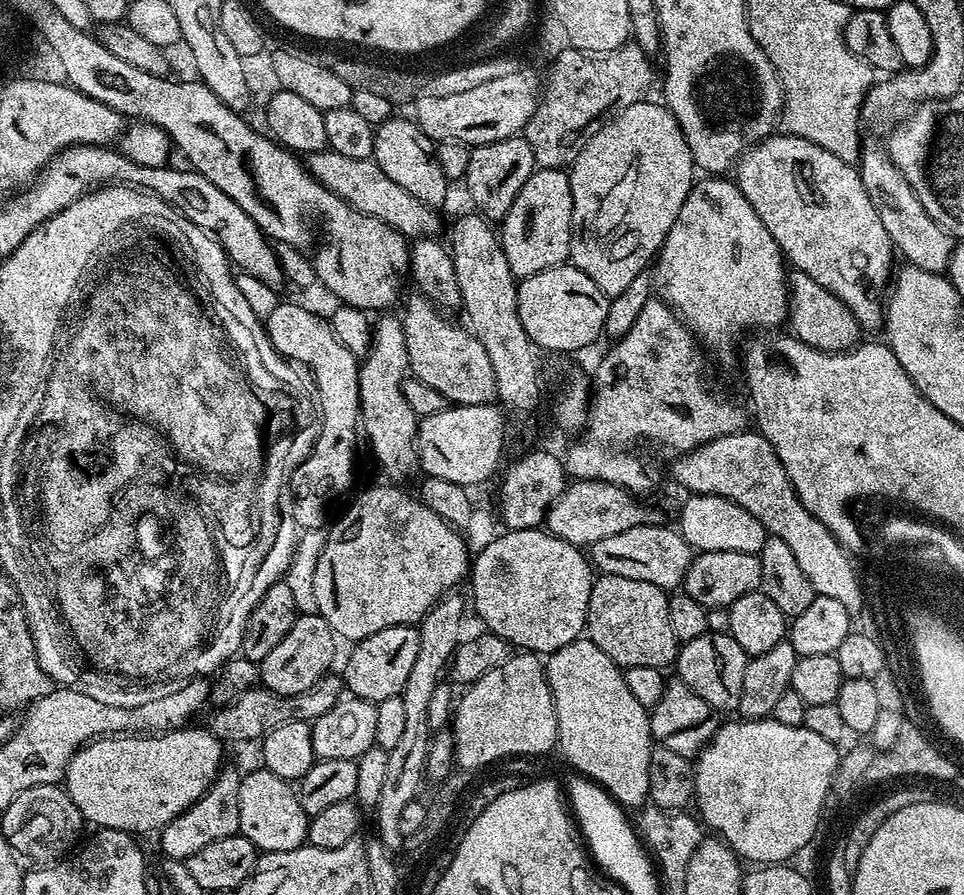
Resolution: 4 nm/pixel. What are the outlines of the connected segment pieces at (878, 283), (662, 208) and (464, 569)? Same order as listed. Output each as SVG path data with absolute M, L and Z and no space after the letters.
M773 134L760 143L753 144L736 161L734 182L754 206L766 230L774 234L774 240L778 242L785 261L795 271L810 274L814 282L826 286L826 290L842 298L842 302L850 306L850 314L858 318L865 333L879 333L884 327L886 297L889 295L890 281L894 276L894 249L890 234L886 234L886 226L882 226L876 203L872 201L870 194L866 194L866 186L862 186L859 171L853 165L842 162L838 154L830 154L830 150L822 150L822 146L801 136L780 135Z
M648 98L642 99L634 106L626 106L626 110L615 113L611 118L608 118L612 120L605 119L585 140L584 145L580 148L578 158L574 158L574 162L567 169L570 194L574 198L572 241L568 251L570 262L578 270L582 270L582 274L586 274L586 278L591 278L594 281L594 286L598 286L598 290L602 290L602 294L606 294L609 298L622 294L622 290L626 290L626 286L630 286L630 282L634 282L634 278L638 278L638 274L645 272L653 263L654 257L664 244L666 234L670 234L670 226L674 226L674 218L678 218L678 210L682 210L682 202L686 202L694 183L694 175L692 176L694 165L690 146L674 114L663 103L651 104L650 101L651 99Z
M383 482L377 488L368 488L344 513L340 516L340 521L327 529L324 538L324 549L318 558L318 566L314 569L314 602L316 603L316 612L326 618L326 622L332 627L333 632L341 641L355 642L366 638L370 634L378 634L378 630L386 630L390 626L409 626L419 625L425 614L432 609L432 605L440 599L441 596L453 591L457 587L456 583L460 579L467 577L470 572L470 552L468 556L468 544L463 540L461 533L455 528L451 528L430 506L426 506L415 495L403 492L403 487L393 486L391 483Z

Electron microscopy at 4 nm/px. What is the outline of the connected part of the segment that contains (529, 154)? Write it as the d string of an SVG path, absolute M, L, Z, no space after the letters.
M523 135L475 145L470 154L470 166L463 179L463 183L468 184L468 196L476 207L473 209L489 222L503 221L510 206L514 206L514 198L518 198L518 190L526 186L536 169L534 150L530 150L530 142L526 142Z

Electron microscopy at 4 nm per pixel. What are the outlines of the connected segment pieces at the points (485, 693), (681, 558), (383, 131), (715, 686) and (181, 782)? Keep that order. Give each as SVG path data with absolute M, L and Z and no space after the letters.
M520 650L502 662L502 666L494 666L494 670L482 674L482 678L463 689L464 697L461 700L459 697L450 724L450 731L456 741L454 760L461 769L478 770L507 756L540 756L557 747L558 718L544 666L545 661L539 655Z
M663 522L639 524L630 530L622 530L622 534L610 534L610 538L602 538L602 542L590 546L591 563L603 575L634 578L665 590L676 590L683 585L693 555L694 550L684 541L683 534L675 527L667 528Z
M393 114L375 125L375 130L372 159L382 172L415 199L429 206L439 206L448 196L450 181L446 174L442 174L442 166L438 166L434 141L421 130L415 119L403 120L399 114Z
M708 632L703 636L693 640L683 641L679 645L674 661L675 675L698 698L703 698L710 702L710 706L721 714L728 711L739 709L740 699L742 698L742 678L746 675L746 666L750 657L748 653L734 642L734 638L722 632Z
M185 726L159 734L102 736L70 758L62 781L83 819L97 829L155 833L182 814L216 781L224 748L212 732Z

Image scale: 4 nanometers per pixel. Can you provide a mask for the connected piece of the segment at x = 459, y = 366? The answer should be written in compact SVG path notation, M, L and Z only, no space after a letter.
M413 294L408 300L408 305L402 311L402 323L406 334L406 350L408 351L408 367L411 375L416 379L426 382L428 386L434 386L438 394L442 394L445 401L453 405L461 404L490 404L497 399L496 375L494 366L490 366L490 354L486 354L486 346L476 336L468 331L467 327L455 324L447 320L445 313L434 307L428 300L419 294Z

